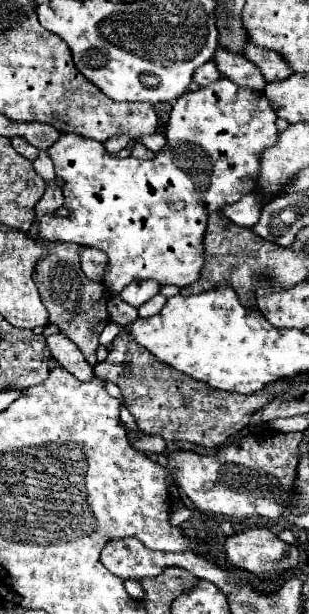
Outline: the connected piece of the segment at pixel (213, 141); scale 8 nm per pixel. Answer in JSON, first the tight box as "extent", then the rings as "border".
{"extent":[39,77,277,295],"border":[[[227,77],[215,81],[215,85],[209,87],[201,87],[199,91],[187,91],[183,97],[177,99],[177,103],[171,109],[169,121],[167,121],[167,129],[165,129],[165,137],[167,137],[167,145],[155,153],[153,159],[149,161],[137,161],[133,157],[125,157],[125,159],[115,159],[111,155],[105,153],[103,143],[95,141],[95,139],[85,139],[85,137],[77,137],[75,133],[63,133],[55,145],[49,147],[49,155],[55,163],[55,175],[61,181],[61,189],[65,195],[65,209],[69,209],[67,217],[53,217],[53,215],[45,215],[41,219],[39,225],[39,237],[43,239],[51,239],[51,241],[69,241],[69,243],[77,243],[77,245],[87,245],[87,247],[95,247],[99,251],[103,251],[109,257],[107,269],[105,269],[105,277],[103,283],[107,285],[107,289],[111,291],[111,295],[119,295],[127,285],[131,285],[133,281],[147,281],[153,279],[159,285],[177,285],[177,287],[187,287],[191,283],[195,283],[201,275],[203,263],[205,263],[205,247],[203,247],[203,237],[205,237],[205,229],[207,229],[207,217],[213,211],[221,211],[225,205],[235,203],[241,199],[243,193],[251,193],[255,189],[255,181],[259,179],[259,169],[261,169],[261,153],[267,147],[273,147],[277,143],[277,127],[275,127],[275,113],[267,101],[267,97],[263,97],[261,93],[251,93],[249,89],[239,89],[233,81],[227,81]]]}

